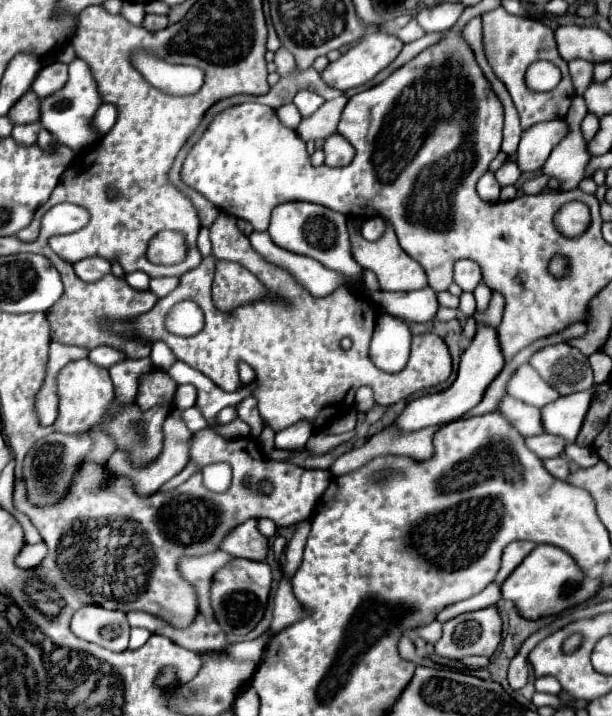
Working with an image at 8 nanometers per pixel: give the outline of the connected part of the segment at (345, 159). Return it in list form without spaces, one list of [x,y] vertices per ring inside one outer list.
[[[333,134],[325,140],[325,164],[331,166],[331,168],[341,168],[341,166],[347,166],[353,158],[355,158],[355,150],[351,148],[351,144],[339,136],[339,134]]]

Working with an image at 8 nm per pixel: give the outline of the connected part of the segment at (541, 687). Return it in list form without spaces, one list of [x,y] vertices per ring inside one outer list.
[[[553,676],[537,678],[535,680],[535,688],[537,688],[537,692],[547,692],[547,694],[559,694],[561,692],[561,684]]]

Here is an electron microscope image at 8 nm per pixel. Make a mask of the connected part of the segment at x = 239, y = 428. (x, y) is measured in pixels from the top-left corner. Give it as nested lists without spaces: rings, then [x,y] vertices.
[[[233,420],[225,426],[219,426],[219,428],[213,428],[215,432],[219,432],[221,436],[225,438],[239,438],[239,436],[249,436],[249,426],[243,422],[243,420]]]

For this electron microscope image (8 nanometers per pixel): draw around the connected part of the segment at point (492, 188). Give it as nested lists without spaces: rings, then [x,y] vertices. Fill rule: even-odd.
[[[487,171],[477,183],[479,196],[487,202],[497,202],[499,200],[501,187],[495,179],[494,173]]]

